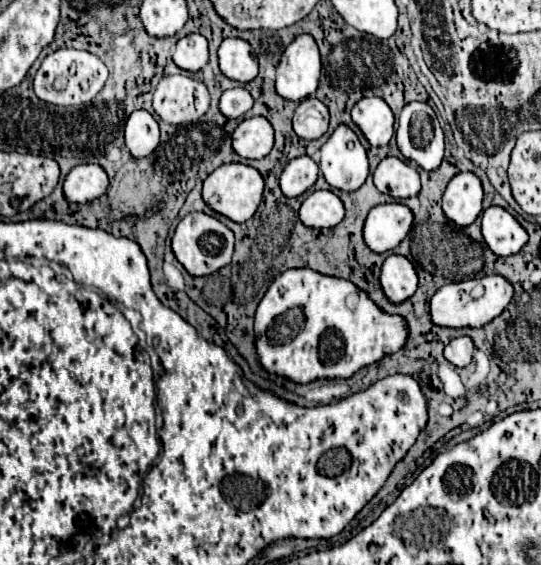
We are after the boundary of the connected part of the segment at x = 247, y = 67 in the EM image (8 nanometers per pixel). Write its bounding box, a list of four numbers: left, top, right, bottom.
[220,39,258,83]

